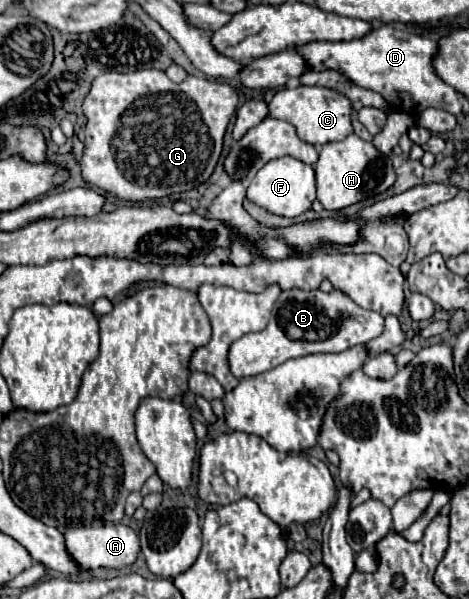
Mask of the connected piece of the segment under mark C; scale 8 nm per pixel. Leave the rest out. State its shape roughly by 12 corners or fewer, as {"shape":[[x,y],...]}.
{"shape":[[281,89],[269,117],[321,147],[353,133],[351,101],[333,89]]}

